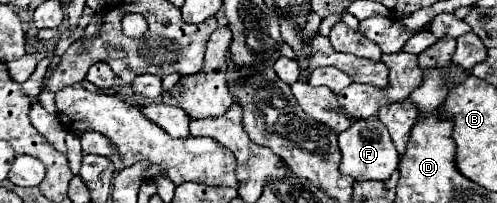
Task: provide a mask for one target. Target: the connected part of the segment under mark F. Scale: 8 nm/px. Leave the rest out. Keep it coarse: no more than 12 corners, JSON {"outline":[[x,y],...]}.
{"outline":[[379,118],[339,134],[341,172],[385,180],[399,152]]}

